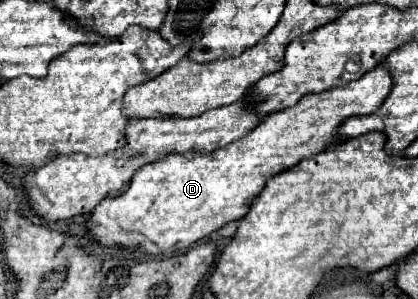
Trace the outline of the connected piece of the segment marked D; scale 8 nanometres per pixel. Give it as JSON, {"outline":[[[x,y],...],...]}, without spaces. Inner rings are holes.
{"outline":[[[378,63],[346,87],[304,95],[294,107],[268,115],[254,131],[226,147],[212,153],[194,153],[192,157],[168,153],[142,167],[126,193],[104,199],[94,209],[90,223],[96,227],[88,227],[88,235],[100,245],[132,247],[154,257],[184,251],[226,223],[242,219],[270,177],[334,145],[334,135],[348,117],[378,111],[392,85],[394,77],[388,67]]]}

